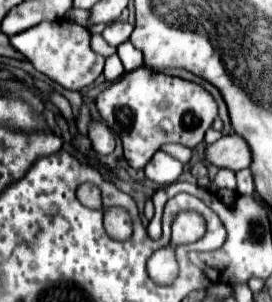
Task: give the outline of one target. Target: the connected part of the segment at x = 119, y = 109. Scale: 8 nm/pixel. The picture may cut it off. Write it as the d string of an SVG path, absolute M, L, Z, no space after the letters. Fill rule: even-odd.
M146 67L124 73L116 83L106 87L106 93L102 93L100 99L108 99L108 105L102 107L102 111L108 111L108 127L122 139L124 157L136 171L144 169L152 159L152 155L166 143L182 143L194 149L204 139L206 129L210 129L212 121L218 117L218 105L202 85L170 77L164 73L154 73Z

